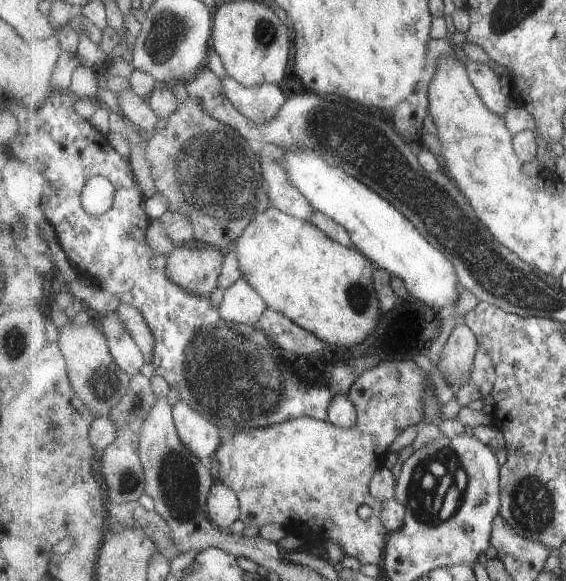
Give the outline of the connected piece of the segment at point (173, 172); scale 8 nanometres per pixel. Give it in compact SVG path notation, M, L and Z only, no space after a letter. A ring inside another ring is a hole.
M195 98L180 100L179 108L158 129L143 149L156 193L167 202L167 211L179 212L187 218L195 241L229 251L259 214L273 208L260 156L251 150L251 144L233 126L227 126L207 114Z

